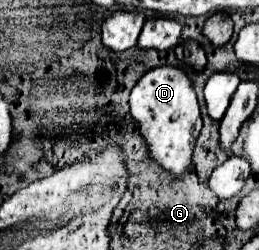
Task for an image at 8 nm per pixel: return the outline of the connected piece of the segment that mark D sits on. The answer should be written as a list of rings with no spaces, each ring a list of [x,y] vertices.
[[[159,66],[149,70],[131,92],[131,116],[141,128],[149,154],[173,176],[191,168],[191,154],[201,130],[201,112],[197,94],[187,72],[175,66]]]

